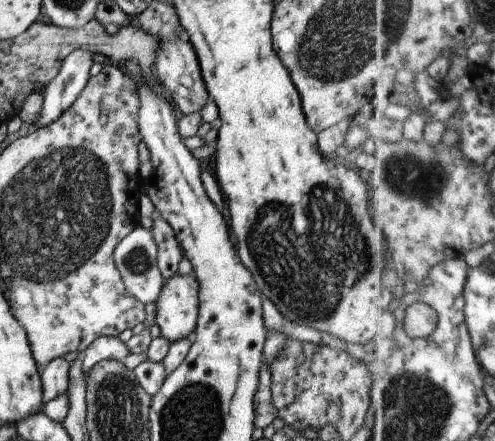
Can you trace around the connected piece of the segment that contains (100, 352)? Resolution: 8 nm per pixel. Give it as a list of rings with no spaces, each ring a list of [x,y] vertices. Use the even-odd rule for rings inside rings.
[[[100,337],[82,352],[83,374],[101,360],[124,359],[131,354],[129,348],[118,337]]]

